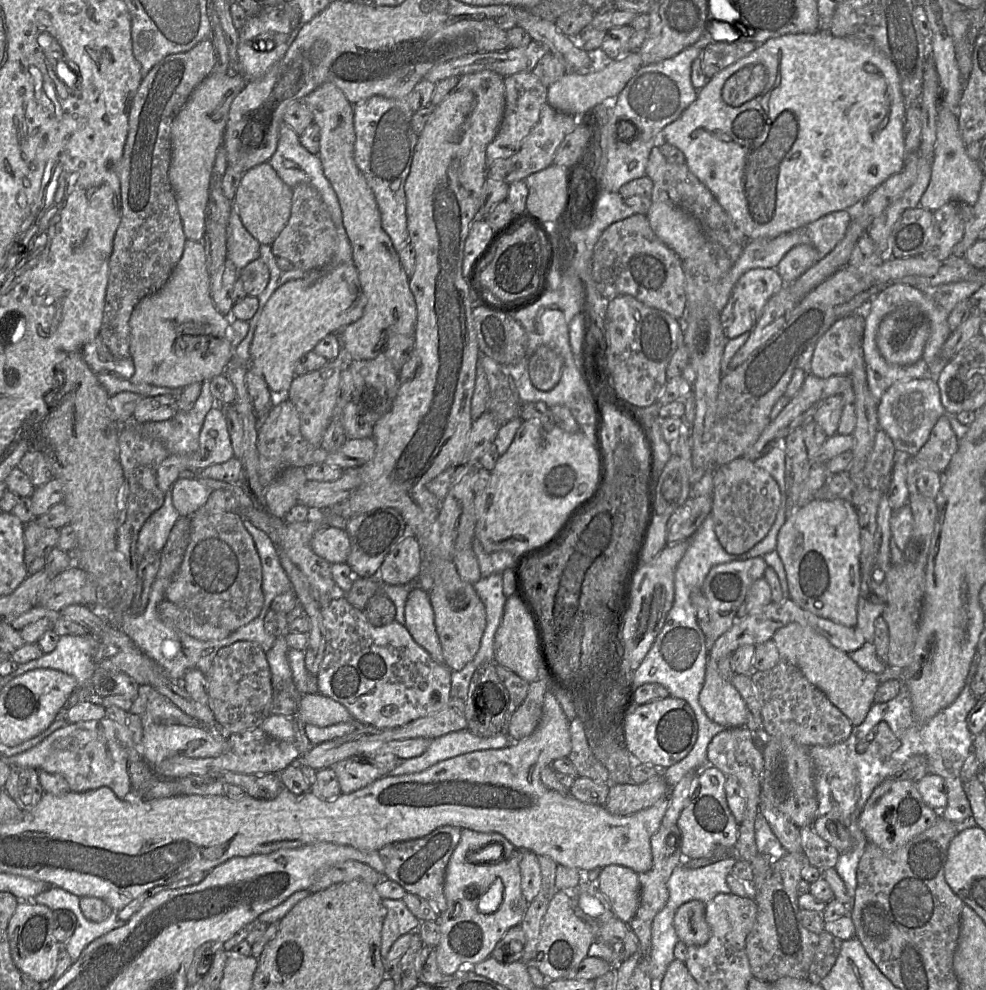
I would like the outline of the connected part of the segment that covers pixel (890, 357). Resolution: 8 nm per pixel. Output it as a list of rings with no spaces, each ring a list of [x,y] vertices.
[[[916,306],[900,307],[881,322],[877,334],[878,348],[890,363],[914,364],[923,356],[930,329],[928,311]]]

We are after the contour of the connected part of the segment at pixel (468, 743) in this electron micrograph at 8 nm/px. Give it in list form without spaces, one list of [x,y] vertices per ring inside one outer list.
[[[459,730],[455,732],[450,732],[441,737],[432,739],[426,751],[420,756],[400,761],[400,763],[392,771],[390,771],[387,774],[387,776],[401,776],[401,775],[421,772],[441,761],[456,756],[460,756],[463,754],[467,754],[474,751],[480,751],[480,750],[502,749],[511,745],[512,742],[516,742],[516,741],[512,741],[508,736],[508,734],[504,731],[501,731],[498,734],[491,737],[479,737],[472,734],[468,730]]]

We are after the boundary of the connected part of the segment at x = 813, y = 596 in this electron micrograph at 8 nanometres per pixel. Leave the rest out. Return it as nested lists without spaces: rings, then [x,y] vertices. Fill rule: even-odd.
[[[817,497],[794,509],[778,533],[776,552],[785,568],[789,599],[816,616],[856,626],[861,542],[858,515],[849,499]]]

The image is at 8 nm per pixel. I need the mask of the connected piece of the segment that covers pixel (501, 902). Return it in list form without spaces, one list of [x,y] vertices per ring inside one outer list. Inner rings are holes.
[[[461,829],[460,841],[445,871],[443,891],[447,909],[436,919],[440,929],[437,964],[443,974],[460,974],[490,957],[506,932],[521,924],[529,904],[521,891],[521,857],[522,851],[501,834]],[[495,848],[497,852],[491,855],[499,855],[498,860],[489,858],[488,849]],[[477,851],[478,858],[472,860],[471,854]]]

